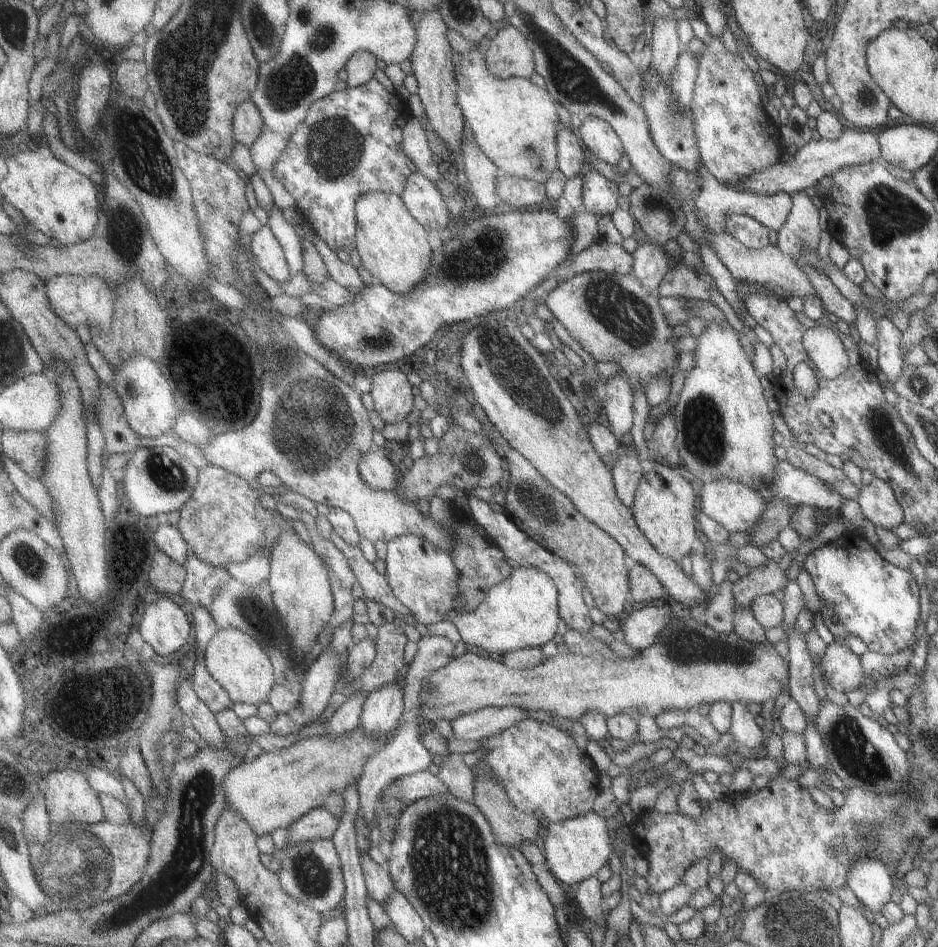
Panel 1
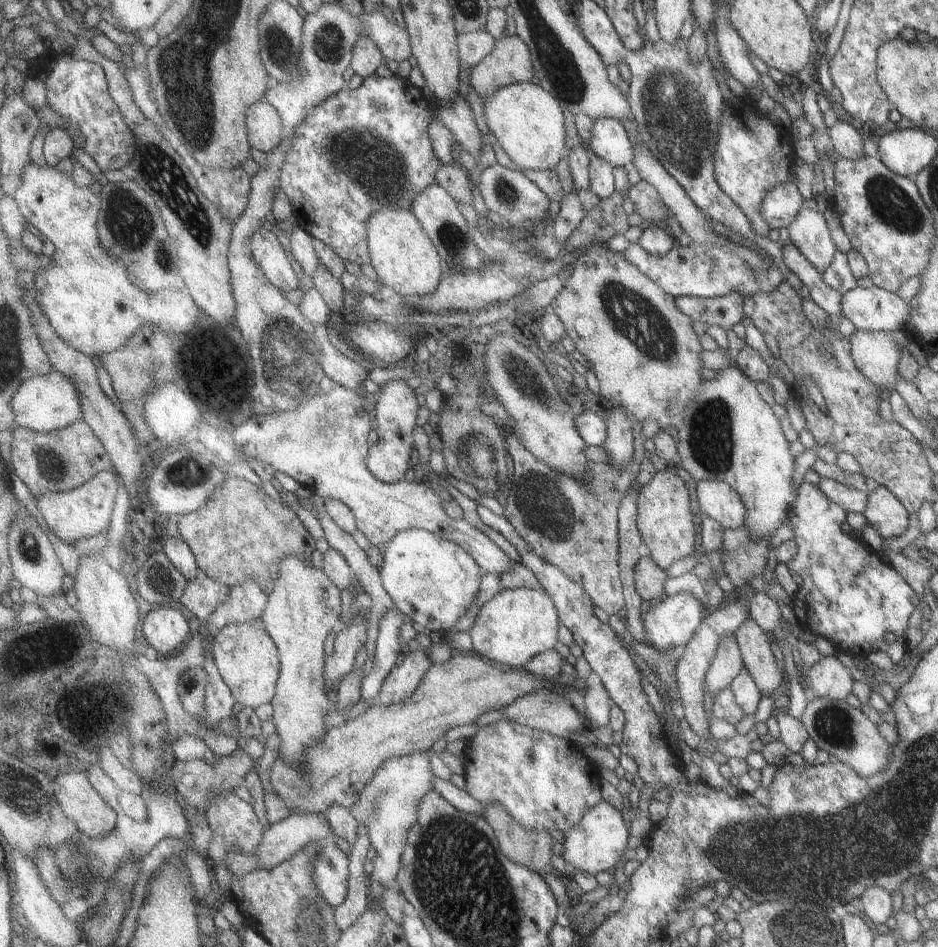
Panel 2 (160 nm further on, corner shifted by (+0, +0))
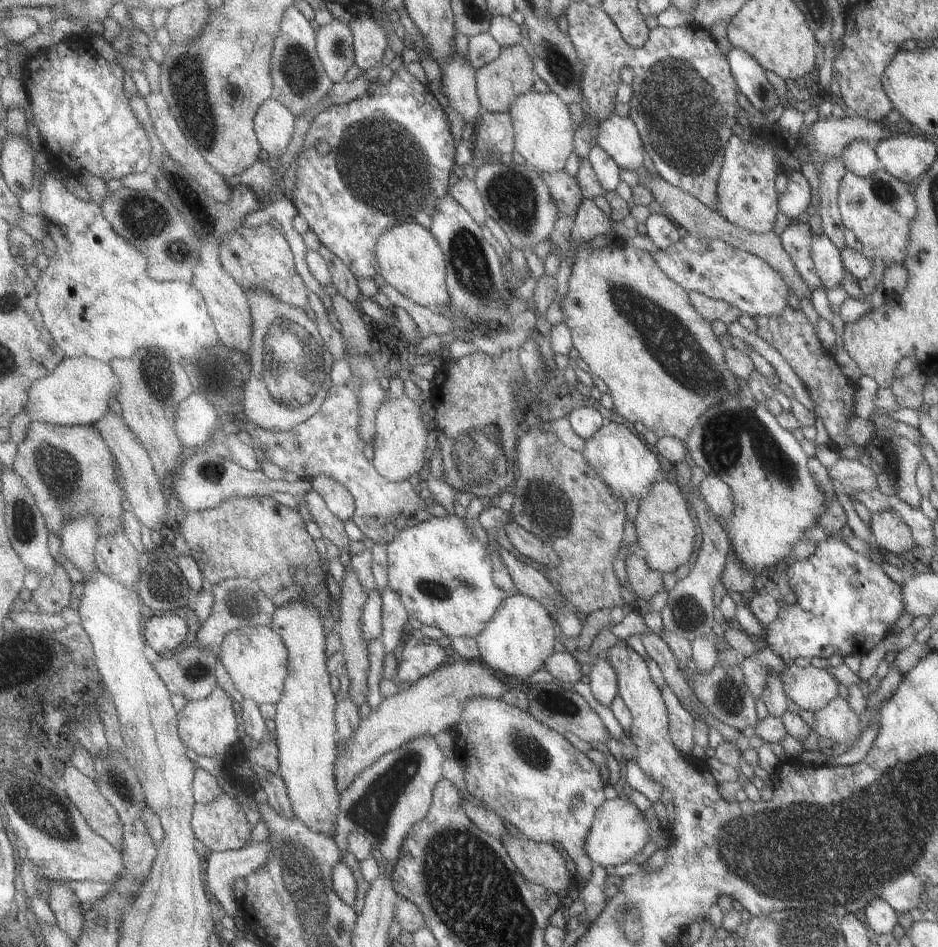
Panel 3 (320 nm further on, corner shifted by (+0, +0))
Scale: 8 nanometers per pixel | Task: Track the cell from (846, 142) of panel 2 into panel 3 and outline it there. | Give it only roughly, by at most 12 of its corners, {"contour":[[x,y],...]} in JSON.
{"contour":[[851,140],[841,163],[856,176],[869,176],[880,168],[875,141]]}

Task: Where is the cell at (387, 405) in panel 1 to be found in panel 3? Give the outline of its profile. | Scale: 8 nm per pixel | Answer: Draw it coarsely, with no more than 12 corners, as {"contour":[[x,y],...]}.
{"contour":[[402,395],[379,408],[372,464],[405,481],[429,464],[423,406]]}

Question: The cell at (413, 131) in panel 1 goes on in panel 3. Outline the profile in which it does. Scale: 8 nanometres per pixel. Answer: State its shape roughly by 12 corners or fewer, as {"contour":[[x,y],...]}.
{"contour":[[453,176],[448,194],[480,226],[488,213],[474,180]]}

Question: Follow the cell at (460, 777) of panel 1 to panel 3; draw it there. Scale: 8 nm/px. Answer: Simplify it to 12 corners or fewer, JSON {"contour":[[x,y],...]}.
{"contour":[[507,700],[469,701],[453,758],[524,838],[583,850],[598,766]]}

